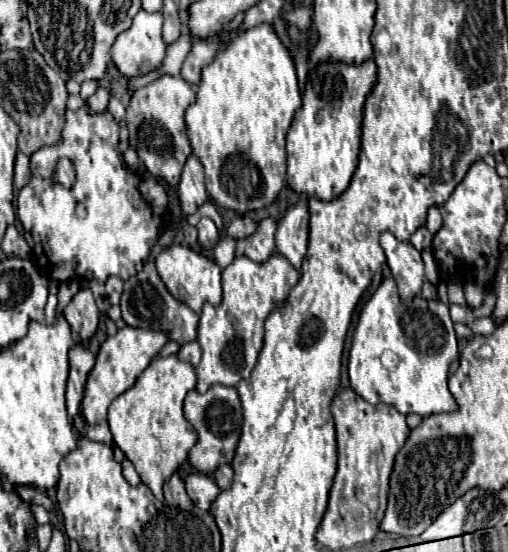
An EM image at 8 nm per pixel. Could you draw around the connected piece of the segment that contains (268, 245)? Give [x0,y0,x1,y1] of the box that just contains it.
[237,218,277,262]

